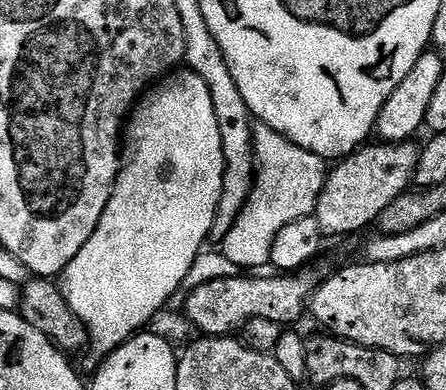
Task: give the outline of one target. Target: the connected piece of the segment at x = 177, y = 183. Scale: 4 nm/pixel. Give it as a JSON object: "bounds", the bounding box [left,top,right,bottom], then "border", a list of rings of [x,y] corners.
{"bounds":[59,69,225,357],"border":[[[178,69],[154,83],[134,106],[127,120],[127,135],[128,159],[121,170],[117,172],[117,180],[107,201],[107,207],[103,209],[103,217],[99,217],[99,225],[95,229],[95,233],[91,233],[87,245],[83,245],[83,249],[79,249],[77,256],[66,265],[65,270],[59,276],[59,286],[63,297],[71,305],[71,309],[77,315],[77,320],[85,324],[88,346],[90,348],[93,346],[93,351],[98,357],[109,355],[115,349],[123,346],[126,341],[132,339],[134,335],[144,332],[148,328],[145,326],[168,305],[169,298],[184,285],[185,278],[193,271],[193,262],[196,261],[201,246],[209,239],[211,225],[215,221],[215,213],[219,205],[219,197],[223,193],[225,158],[223,157],[223,137],[219,137],[219,117],[215,117],[215,105],[211,105],[211,89],[207,89],[203,77],[199,77],[194,71]]]}

